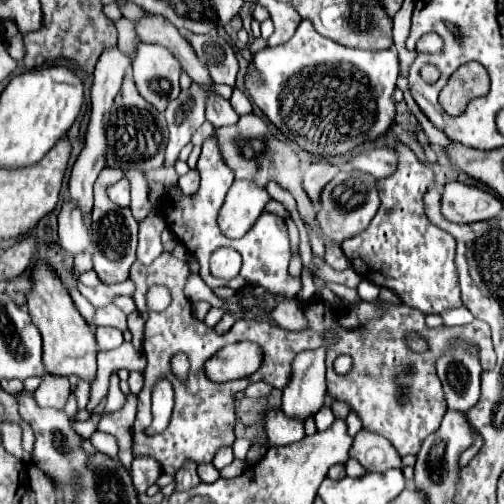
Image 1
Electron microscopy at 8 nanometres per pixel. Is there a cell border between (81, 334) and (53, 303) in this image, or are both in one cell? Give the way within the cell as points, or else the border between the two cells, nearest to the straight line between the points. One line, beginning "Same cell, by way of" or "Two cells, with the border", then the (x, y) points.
Same cell, by way of (63, 322)

